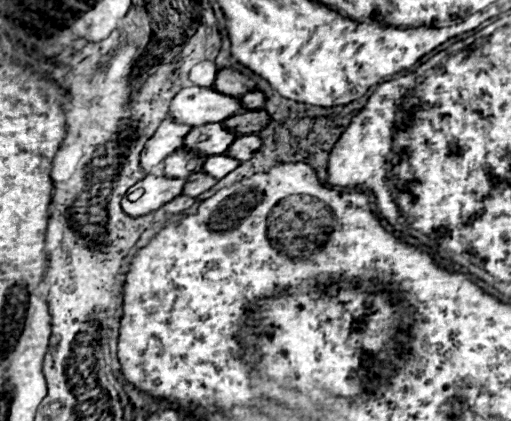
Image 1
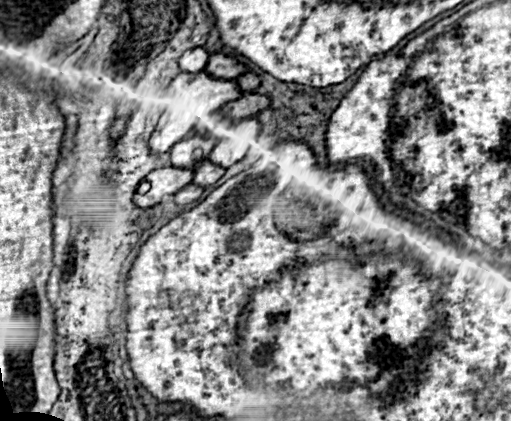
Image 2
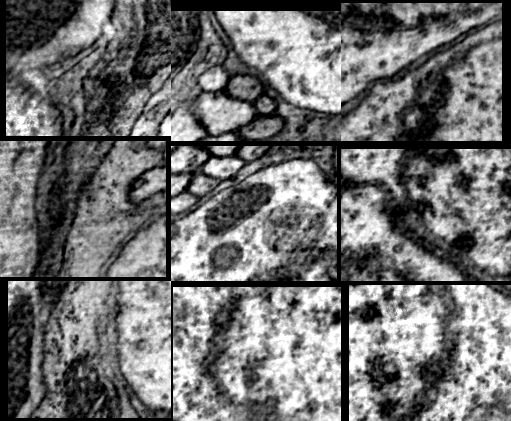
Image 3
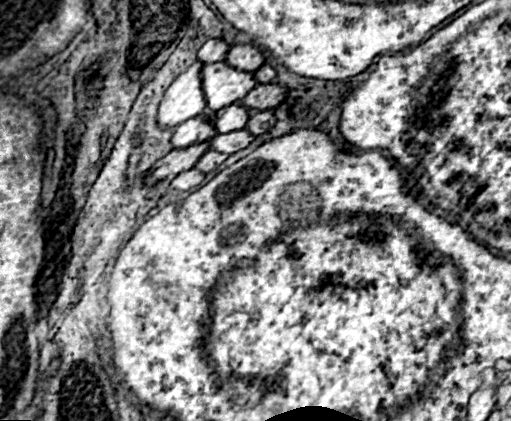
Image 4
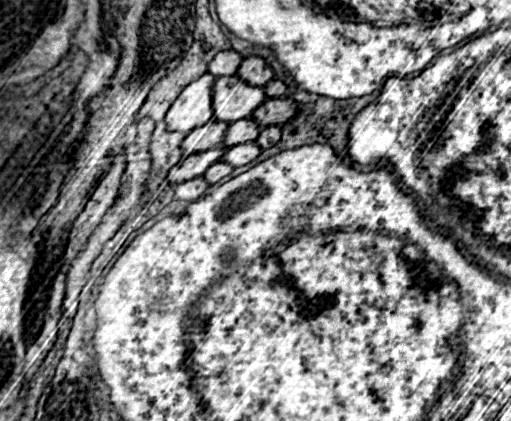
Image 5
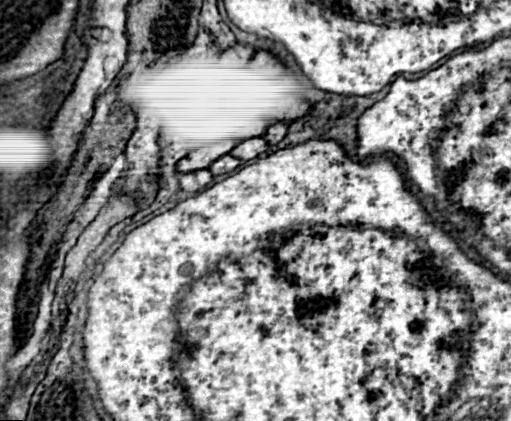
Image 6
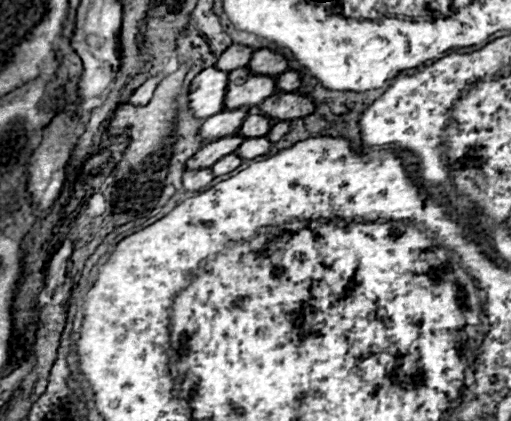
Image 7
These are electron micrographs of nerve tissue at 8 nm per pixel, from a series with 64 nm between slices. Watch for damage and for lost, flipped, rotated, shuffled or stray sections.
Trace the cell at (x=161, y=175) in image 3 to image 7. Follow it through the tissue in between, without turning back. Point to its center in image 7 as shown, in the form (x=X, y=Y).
(x=209, y=155)

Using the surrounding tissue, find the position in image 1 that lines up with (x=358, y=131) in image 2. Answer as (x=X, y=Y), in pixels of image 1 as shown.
(x=366, y=151)

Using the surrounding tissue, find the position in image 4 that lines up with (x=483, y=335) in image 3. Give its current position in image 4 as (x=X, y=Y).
(x=481, y=303)

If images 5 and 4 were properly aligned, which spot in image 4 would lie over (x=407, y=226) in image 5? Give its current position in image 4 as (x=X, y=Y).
(x=409, y=202)

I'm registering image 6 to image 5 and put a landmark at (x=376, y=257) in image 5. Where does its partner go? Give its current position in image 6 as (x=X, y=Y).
(x=376, y=258)

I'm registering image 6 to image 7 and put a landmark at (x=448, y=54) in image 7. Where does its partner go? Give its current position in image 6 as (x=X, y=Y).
(x=453, y=57)

